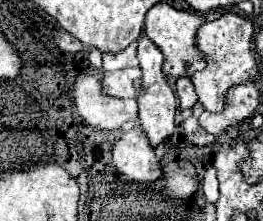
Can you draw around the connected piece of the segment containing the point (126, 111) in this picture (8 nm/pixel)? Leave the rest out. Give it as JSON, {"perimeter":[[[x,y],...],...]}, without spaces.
{"perimeter":[[[79,73],[73,83],[73,99],[81,119],[93,127],[117,131],[125,121],[137,121],[137,101],[105,97],[101,83],[85,73]]]}

